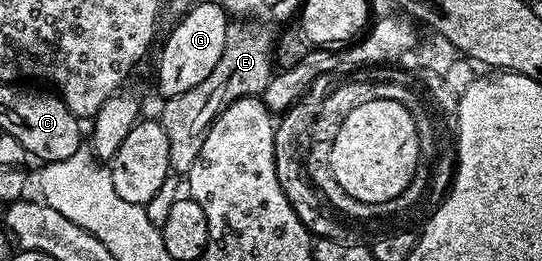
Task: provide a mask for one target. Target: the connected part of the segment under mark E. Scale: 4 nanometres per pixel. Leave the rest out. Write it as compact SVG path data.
M233 21L227 29L227 41L223 45L223 57L219 65L211 69L211 77L187 93L168 96L165 108L159 114L161 127L167 133L169 166L174 172L187 173L207 141L211 125L237 99L264 96L267 85L275 74L275 35L260 21Z

